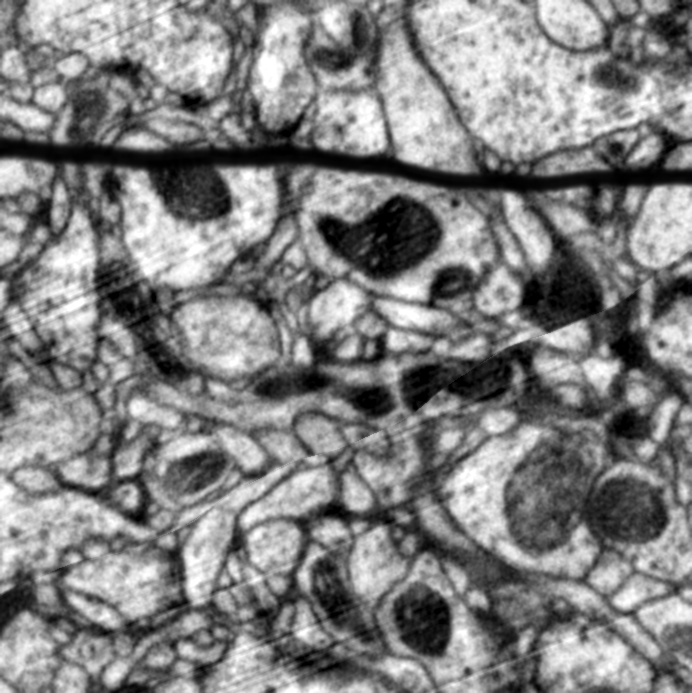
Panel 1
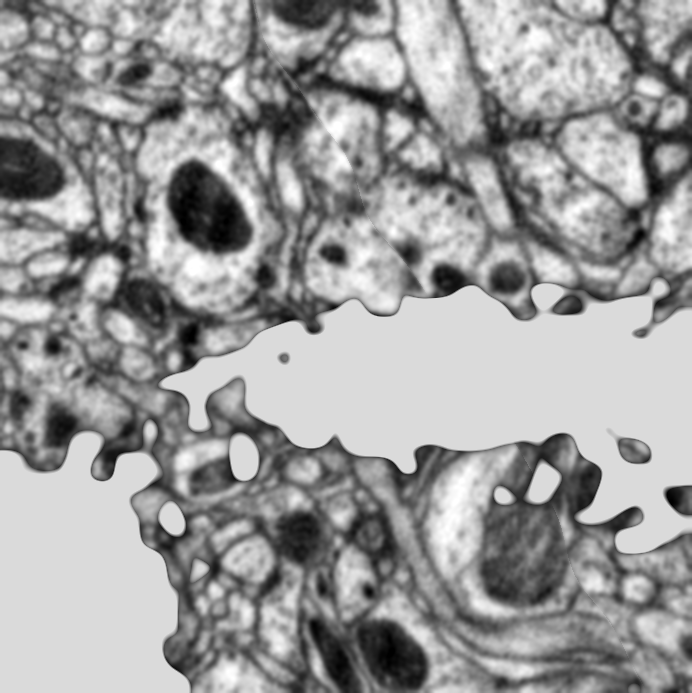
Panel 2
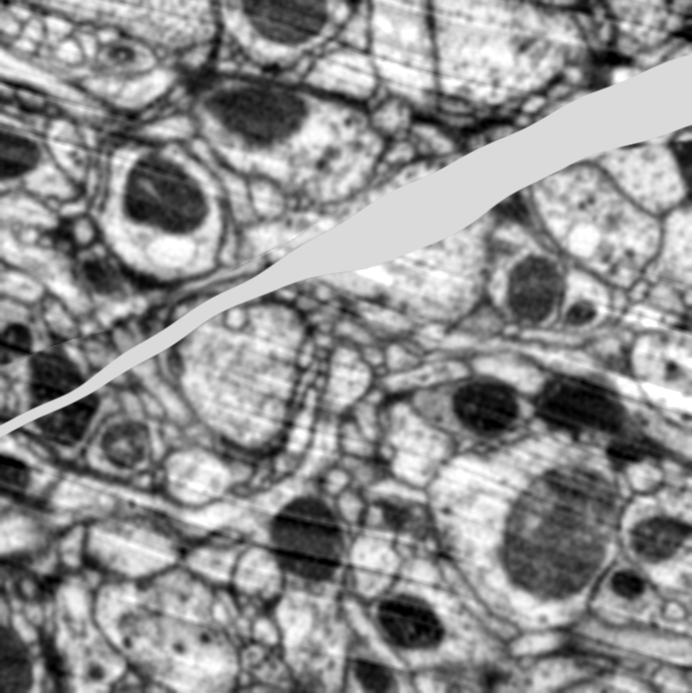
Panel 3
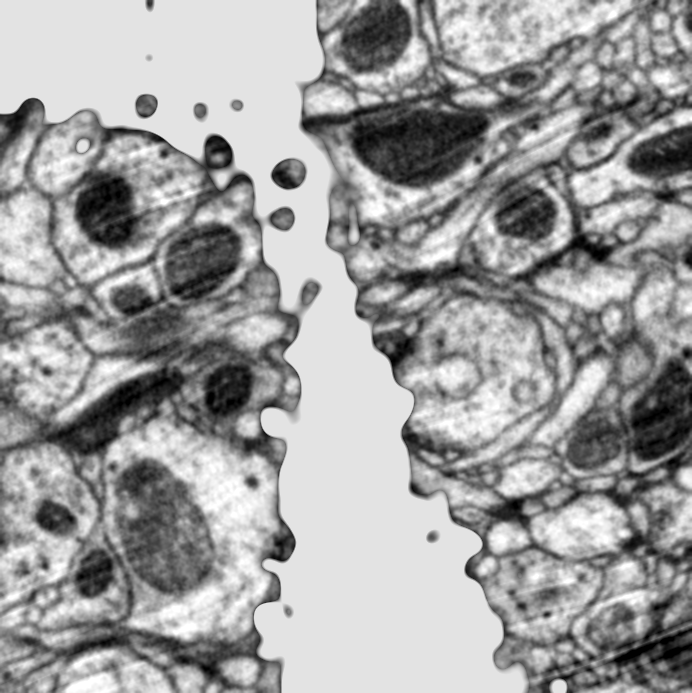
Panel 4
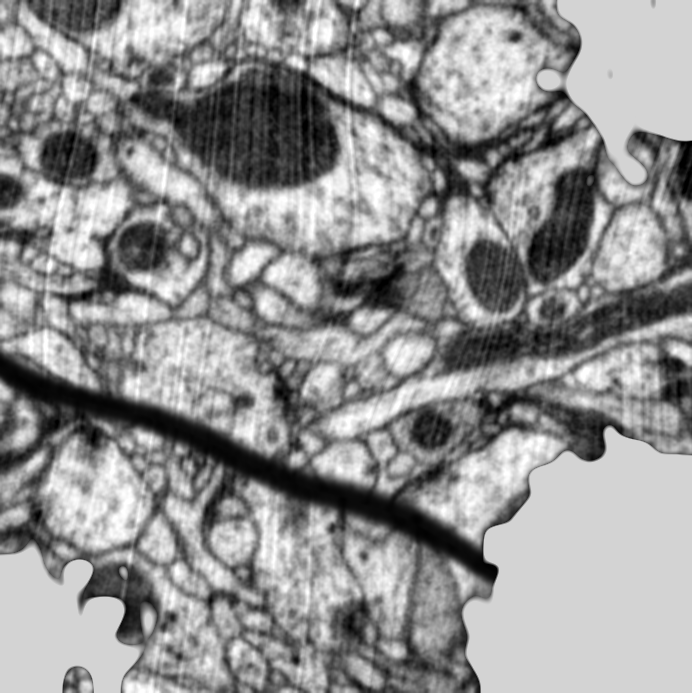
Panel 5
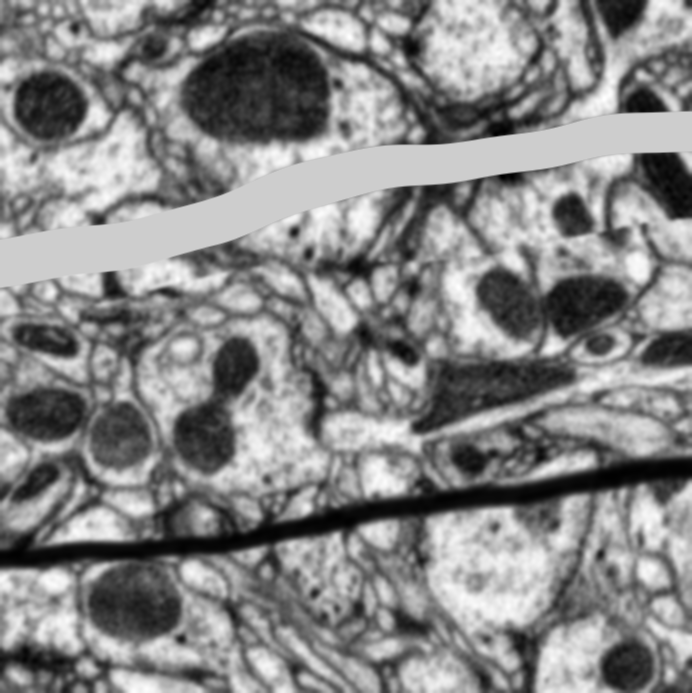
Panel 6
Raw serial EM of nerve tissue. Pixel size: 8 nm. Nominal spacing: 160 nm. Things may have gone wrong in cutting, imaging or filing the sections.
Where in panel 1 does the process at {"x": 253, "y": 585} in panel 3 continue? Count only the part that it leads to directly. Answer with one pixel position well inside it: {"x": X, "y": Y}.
{"x": 276, "y": 547}

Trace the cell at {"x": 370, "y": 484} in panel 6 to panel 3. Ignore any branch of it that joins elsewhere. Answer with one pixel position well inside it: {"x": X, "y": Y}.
{"x": 418, "y": 448}

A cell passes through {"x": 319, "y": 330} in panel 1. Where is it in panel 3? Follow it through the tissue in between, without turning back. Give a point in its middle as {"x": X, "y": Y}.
{"x": 305, "y": 529}

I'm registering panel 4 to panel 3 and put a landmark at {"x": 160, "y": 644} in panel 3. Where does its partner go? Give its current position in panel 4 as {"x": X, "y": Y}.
{"x": 534, "y": 601}

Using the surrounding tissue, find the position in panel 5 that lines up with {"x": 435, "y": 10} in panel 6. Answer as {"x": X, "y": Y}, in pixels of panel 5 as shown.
{"x": 430, "y": 54}

